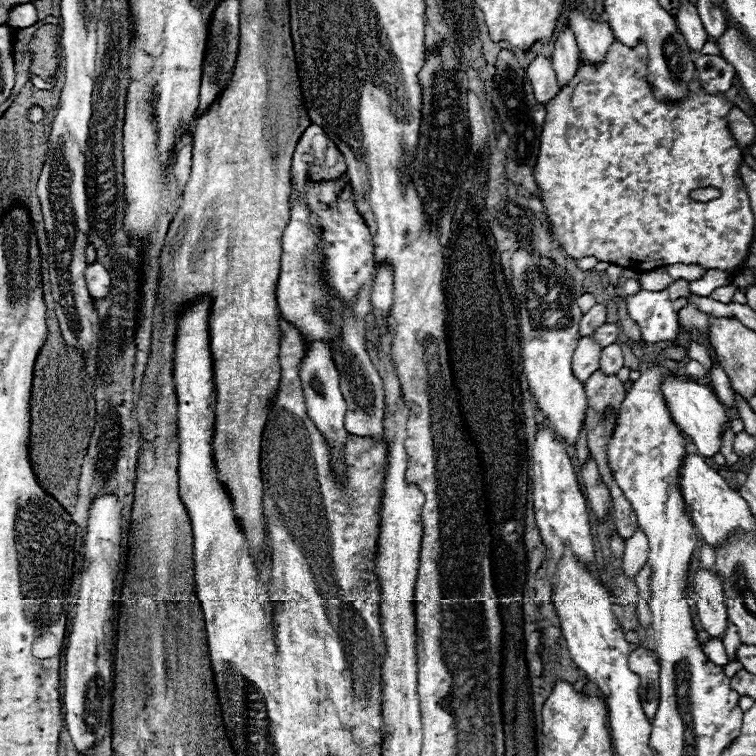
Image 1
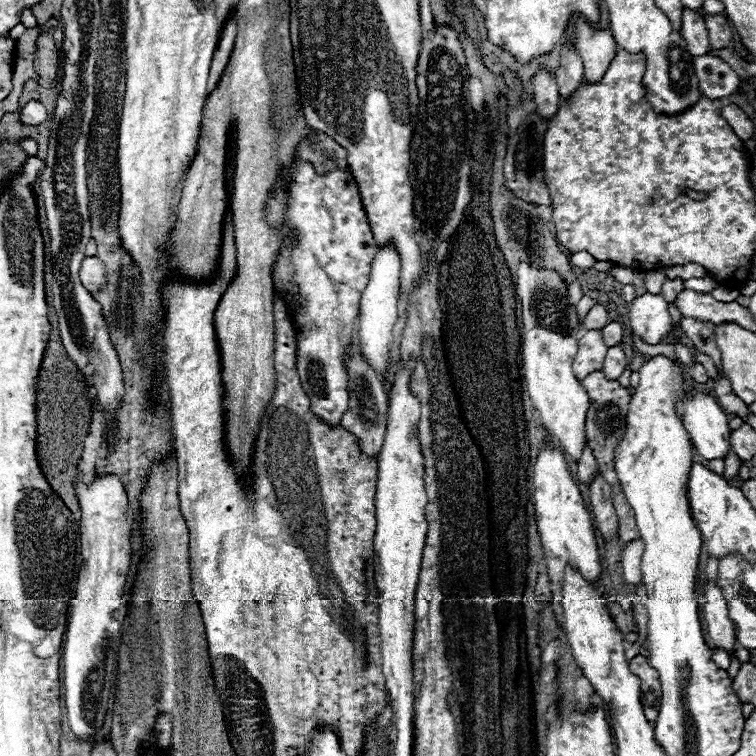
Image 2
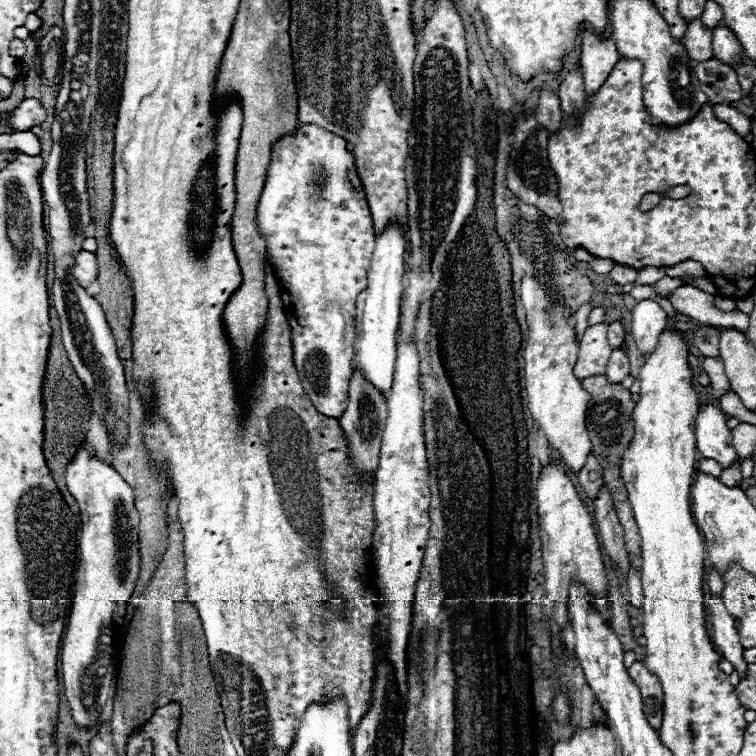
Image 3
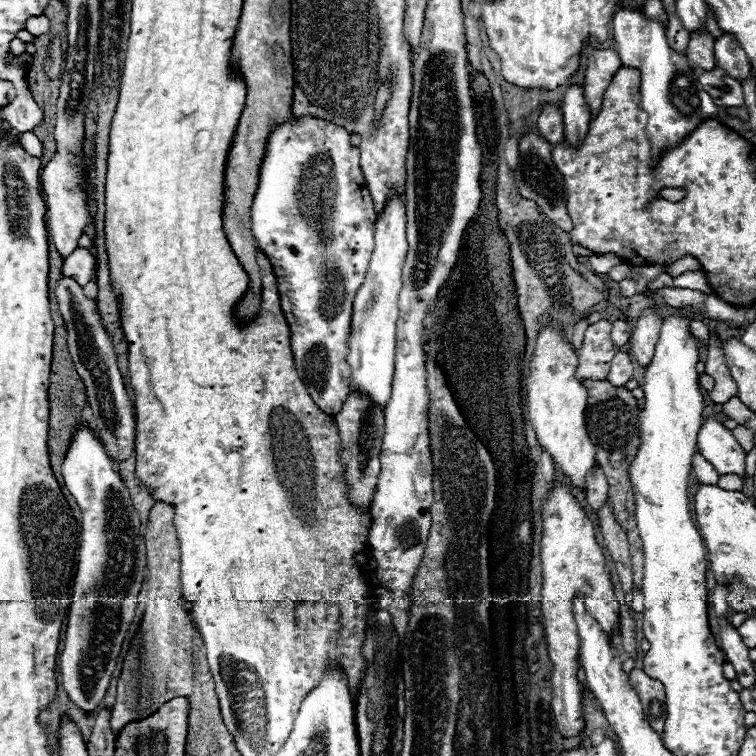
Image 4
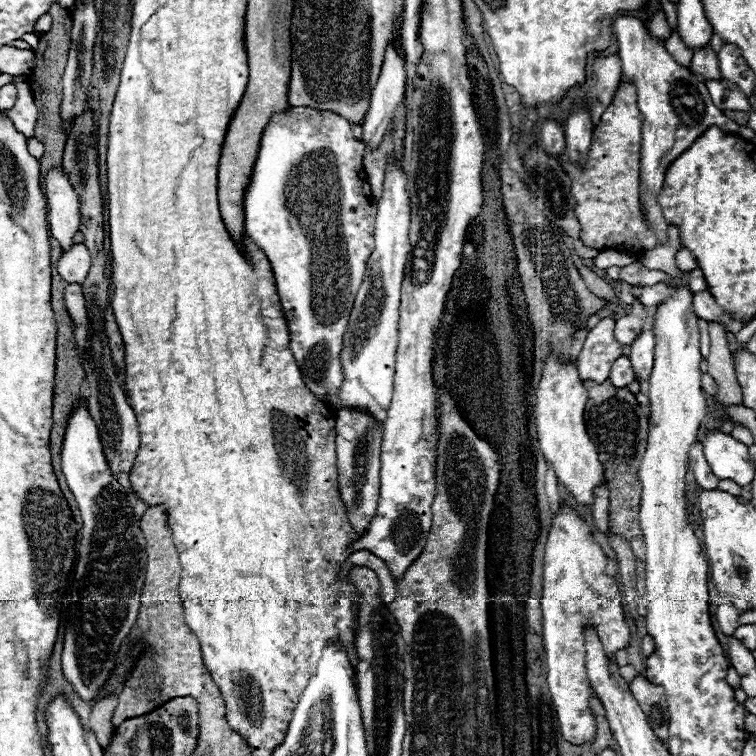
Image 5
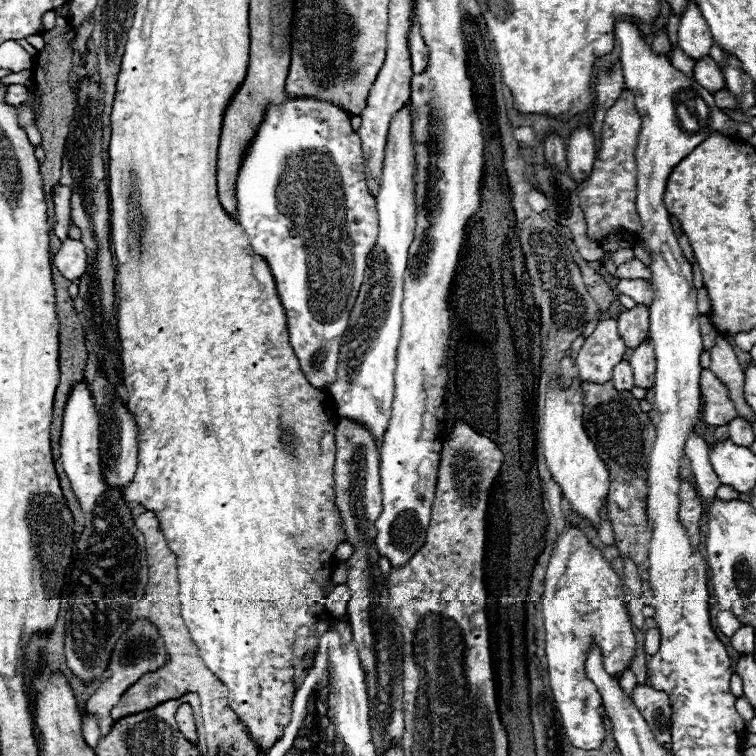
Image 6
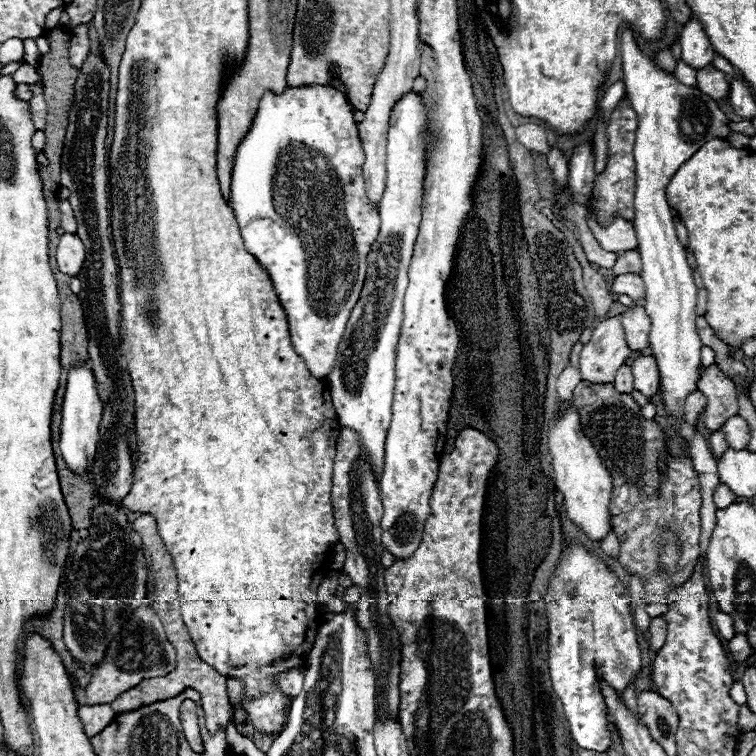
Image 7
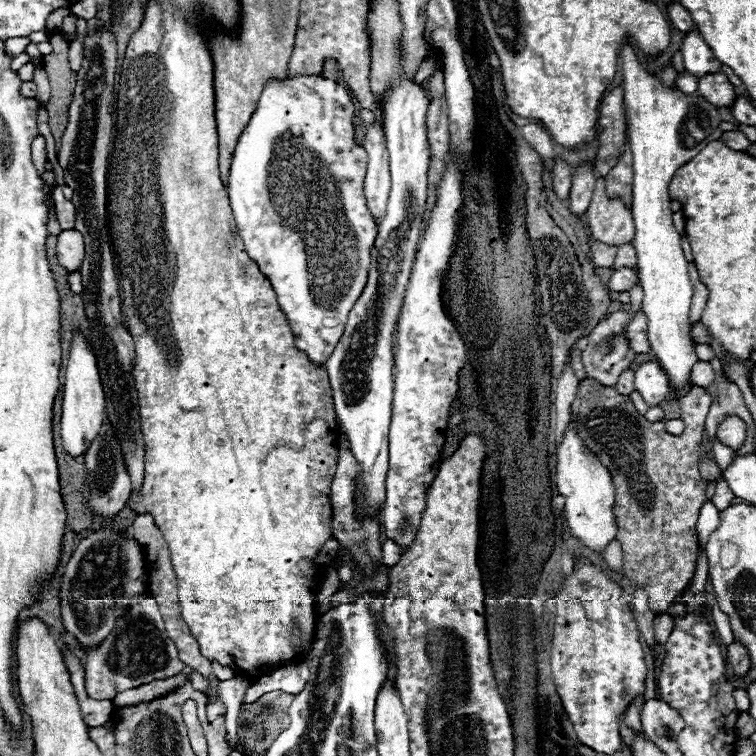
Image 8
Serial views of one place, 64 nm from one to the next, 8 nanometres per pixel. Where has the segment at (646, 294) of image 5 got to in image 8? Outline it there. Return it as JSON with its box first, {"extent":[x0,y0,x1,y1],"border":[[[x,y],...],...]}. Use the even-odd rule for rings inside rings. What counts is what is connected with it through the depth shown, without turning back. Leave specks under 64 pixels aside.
{"extent":[608,268,636,292],"border":[[[622,268],[622,270],[612,272],[610,282],[608,282],[608,288],[614,290],[614,292],[630,292],[634,284],[636,284],[636,274],[634,274],[634,270]]]}

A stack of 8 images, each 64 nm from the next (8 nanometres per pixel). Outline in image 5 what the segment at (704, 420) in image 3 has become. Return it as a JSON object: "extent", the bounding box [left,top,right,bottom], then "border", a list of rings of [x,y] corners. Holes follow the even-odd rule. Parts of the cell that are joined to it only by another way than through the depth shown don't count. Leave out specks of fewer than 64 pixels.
{"extent":[704,430,754,486],"border":[[[708,430],[704,440],[704,456],[712,472],[722,478],[732,478],[740,486],[746,486],[754,478],[754,464],[750,462],[748,448],[720,430]]]}

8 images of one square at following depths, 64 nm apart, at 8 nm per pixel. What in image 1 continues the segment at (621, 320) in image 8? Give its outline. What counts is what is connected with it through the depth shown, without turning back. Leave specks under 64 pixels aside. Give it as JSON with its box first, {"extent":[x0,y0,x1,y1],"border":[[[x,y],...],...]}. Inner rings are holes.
{"extent":[572,336,602,384],"border":[[[590,336],[578,340],[578,346],[572,356],[572,370],[582,384],[600,368],[600,352],[602,348]]]}

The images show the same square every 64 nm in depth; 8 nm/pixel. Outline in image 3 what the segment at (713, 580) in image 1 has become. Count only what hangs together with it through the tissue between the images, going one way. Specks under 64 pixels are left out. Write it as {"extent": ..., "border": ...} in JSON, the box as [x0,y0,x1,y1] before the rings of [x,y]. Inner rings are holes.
{"extent":[708,596,746,676],"border":[[[712,596],[708,610],[710,610],[710,618],[712,618],[712,642],[714,642],[714,646],[730,664],[734,664],[738,674],[744,676],[744,672],[746,672],[746,662],[742,658],[744,648],[738,640],[738,630],[736,630],[734,618],[728,614],[726,606],[720,600],[716,600],[716,596]]]}

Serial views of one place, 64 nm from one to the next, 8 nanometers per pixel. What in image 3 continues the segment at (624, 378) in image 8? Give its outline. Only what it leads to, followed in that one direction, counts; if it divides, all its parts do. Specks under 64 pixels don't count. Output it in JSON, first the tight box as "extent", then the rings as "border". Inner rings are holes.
{"extent":[606,348,630,384],"border":[[[614,348],[606,366],[606,378],[614,384],[620,384],[628,374],[630,374],[630,362],[626,352],[620,348]]]}

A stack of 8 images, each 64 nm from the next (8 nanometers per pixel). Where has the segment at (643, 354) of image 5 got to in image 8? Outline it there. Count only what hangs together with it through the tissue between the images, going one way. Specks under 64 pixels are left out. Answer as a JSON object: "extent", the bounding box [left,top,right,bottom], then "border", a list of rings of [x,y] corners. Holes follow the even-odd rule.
{"extent":[634,362,670,406],"border":[[[642,362],[634,370],[634,386],[648,406],[658,406],[670,398],[670,384],[658,362]]]}

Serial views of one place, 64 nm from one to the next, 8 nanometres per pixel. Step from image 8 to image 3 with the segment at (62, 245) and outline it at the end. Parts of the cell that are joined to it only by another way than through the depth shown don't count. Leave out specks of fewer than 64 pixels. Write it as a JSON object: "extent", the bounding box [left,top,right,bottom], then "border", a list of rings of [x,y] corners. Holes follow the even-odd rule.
{"extent":[74,250,98,288],"border":[[[82,250],[76,254],[76,266],[74,266],[74,276],[78,278],[78,284],[82,288],[90,286],[98,278],[98,260],[94,254]]]}

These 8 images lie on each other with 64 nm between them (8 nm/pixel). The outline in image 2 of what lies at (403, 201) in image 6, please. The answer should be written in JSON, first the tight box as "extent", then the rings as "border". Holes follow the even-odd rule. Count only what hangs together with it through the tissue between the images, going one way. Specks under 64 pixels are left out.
{"extent":[358,246,400,378],"border":[[[386,246],[376,252],[370,272],[370,282],[360,298],[362,318],[358,322],[358,346],[366,356],[368,364],[382,378],[388,360],[388,348],[392,348],[392,328],[398,320],[398,292],[400,292],[400,258],[392,246]]]}

